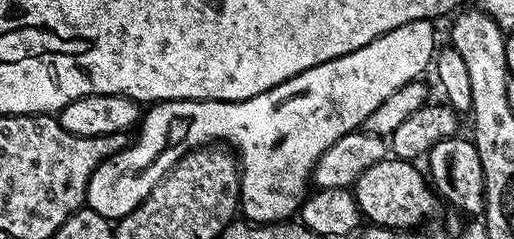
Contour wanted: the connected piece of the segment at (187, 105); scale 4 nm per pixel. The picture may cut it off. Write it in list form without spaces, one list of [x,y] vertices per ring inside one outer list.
[[[433,20],[410,21],[393,31],[387,31],[366,46],[346,53],[337,59],[314,65],[266,93],[258,93],[237,103],[227,103],[221,99],[169,99],[157,101],[143,112],[138,130],[128,146],[117,155],[112,155],[90,177],[86,206],[97,211],[109,221],[115,221],[134,208],[158,185],[160,178],[176,166],[184,155],[189,155],[199,147],[223,141],[234,149],[240,169],[240,211],[249,223],[279,223],[293,218],[300,210],[300,204],[310,187],[312,170],[317,161],[346,133],[363,128],[366,117],[402,85],[415,83],[424,70],[429,70],[438,50]]]

